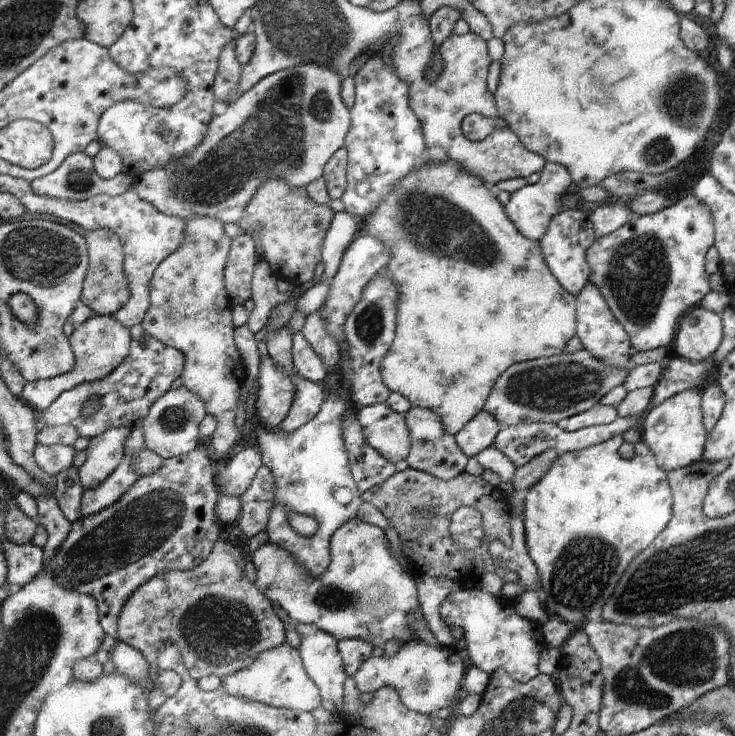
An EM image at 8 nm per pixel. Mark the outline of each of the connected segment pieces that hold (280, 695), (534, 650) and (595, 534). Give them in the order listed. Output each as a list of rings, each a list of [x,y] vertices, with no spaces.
[[[284,641],[274,648],[263,650],[249,665],[221,678],[222,690],[231,697],[241,697],[269,707],[298,709],[310,713],[321,706],[319,688],[308,676],[299,649]]]
[[[471,585],[450,592],[440,604],[439,613],[447,625],[460,626],[464,630],[463,638],[474,665],[488,674],[500,667],[508,669],[516,682],[527,683],[540,674],[538,663],[547,642],[542,625],[520,617],[512,603],[512,600],[495,597]]]
[[[624,434],[612,436],[612,440],[607,441],[577,450],[559,454],[552,466],[542,476],[527,488],[525,499],[523,500],[523,525],[525,528],[526,546],[532,559],[532,562],[537,566],[540,577],[540,593],[544,608],[549,612],[550,616],[556,616],[564,622],[571,625],[579,626],[586,622],[586,615],[592,610],[602,610],[602,606],[606,604],[606,600],[612,596],[620,576],[624,574],[624,570],[628,568],[628,564],[644,550],[648,548],[648,544],[652,544],[652,540],[656,538],[668,526],[672,518],[673,496],[669,482],[667,481],[667,472],[659,467],[652,451],[642,442],[636,443],[635,456],[630,460],[623,459],[618,454],[618,448],[624,442],[622,440]]]

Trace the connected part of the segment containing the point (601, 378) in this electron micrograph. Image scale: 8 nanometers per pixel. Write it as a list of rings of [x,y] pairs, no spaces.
[[[584,348],[580,352],[564,352],[551,357],[542,357],[530,362],[522,362],[522,364],[514,364],[514,366],[510,366],[506,372],[499,376],[490,391],[489,397],[486,399],[483,410],[497,420],[501,430],[504,427],[520,425],[522,422],[526,424],[557,423],[562,419],[587,411],[595,404],[600,403],[600,399],[606,396],[612,388],[623,384],[631,367],[633,365],[629,365],[628,369],[609,367],[607,364],[594,358]]]

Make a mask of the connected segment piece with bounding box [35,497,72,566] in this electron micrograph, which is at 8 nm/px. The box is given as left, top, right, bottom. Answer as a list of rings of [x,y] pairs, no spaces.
[[[36,497],[35,501],[38,507],[36,521],[42,524],[48,533],[47,543],[43,547],[46,566],[69,535],[72,522],[64,516],[54,497]]]

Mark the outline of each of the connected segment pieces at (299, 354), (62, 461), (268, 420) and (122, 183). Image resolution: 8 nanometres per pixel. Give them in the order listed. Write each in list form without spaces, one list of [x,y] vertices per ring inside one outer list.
[[[301,332],[293,335],[291,355],[296,374],[310,382],[324,383],[327,370]]]
[[[36,443],[33,457],[36,464],[54,478],[59,472],[67,471],[74,462],[75,451],[64,445],[44,446]]]
[[[269,356],[261,357],[257,387],[256,414],[264,428],[278,430],[290,410],[295,388],[290,377]]]
[[[72,153],[62,164],[50,174],[37,178],[31,182],[31,189],[40,196],[69,201],[85,201],[96,195],[108,195],[115,197],[132,190],[134,182],[132,174],[124,171],[114,175],[111,179],[98,176],[93,165],[93,158],[86,153]]]

